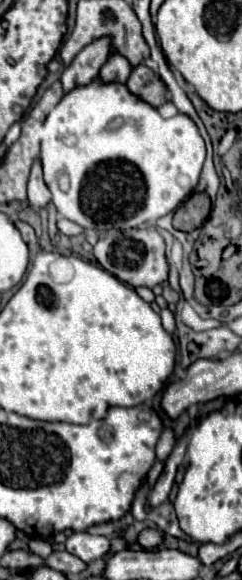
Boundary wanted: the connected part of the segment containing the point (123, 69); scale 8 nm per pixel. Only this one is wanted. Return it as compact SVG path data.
M113 51L107 59L107 63L101 67L101 73L99 73L99 79L103 81L119 81L119 83L125 83L129 73L131 73L131 63L127 61L125 55L121 55L119 51Z

